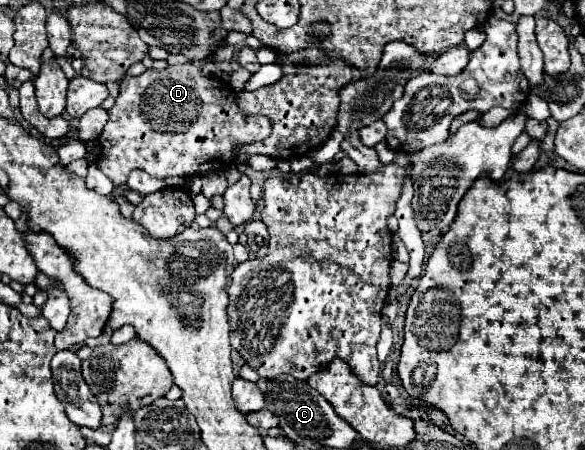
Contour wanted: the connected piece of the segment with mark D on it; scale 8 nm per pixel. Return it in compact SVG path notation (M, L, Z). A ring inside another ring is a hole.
M178 64L178 66L168 66L164 70L146 70L144 74L140 76L124 76L122 82L120 82L120 96L116 98L116 104L112 106L110 110L110 120L106 122L102 134L100 134L100 160L96 162L96 166L112 180L114 186L120 186L120 184L126 184L126 178L132 170L136 168L142 168L146 170L150 176L154 178L166 178L166 176L184 176L184 178L190 178L190 176L202 176L202 174L208 174L208 172L218 172L218 170L226 170L232 162L234 162L234 150L244 146L244 144L252 144L252 142L262 142L266 140L268 136L272 134L272 124L268 118L264 118L262 114L244 114L236 100L234 100L234 92L230 88L230 84L218 80L218 78L206 78L202 76L200 72L200 66L198 64Z

